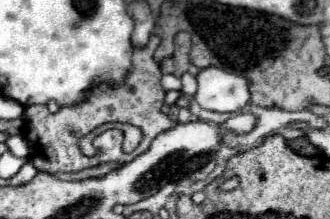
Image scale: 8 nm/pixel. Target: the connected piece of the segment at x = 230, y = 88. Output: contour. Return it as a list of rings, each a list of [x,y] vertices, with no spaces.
[[[208,66],[198,72],[198,92],[194,98],[204,110],[240,112],[250,102],[250,86],[240,74]]]

